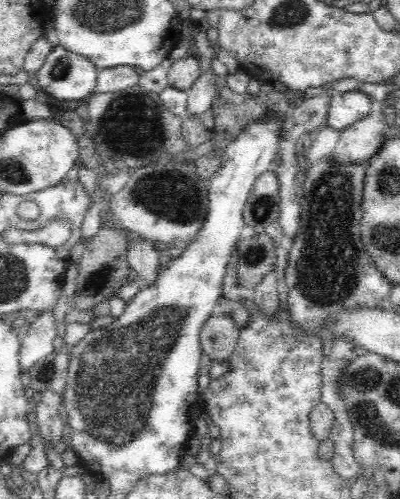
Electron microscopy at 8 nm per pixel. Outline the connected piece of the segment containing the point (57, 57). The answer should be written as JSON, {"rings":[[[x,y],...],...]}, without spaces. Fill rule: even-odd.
{"rings":[[[57,44],[35,77],[51,98],[71,102],[94,93],[98,73],[99,70],[90,59],[73,54]]]}

